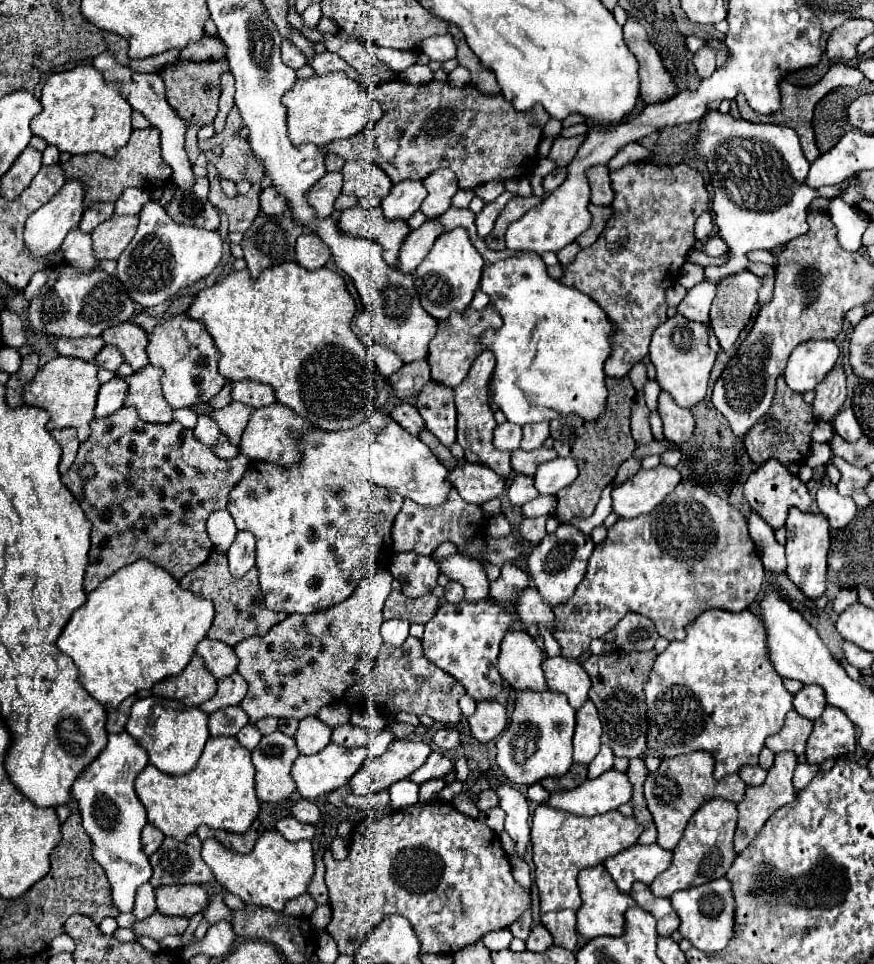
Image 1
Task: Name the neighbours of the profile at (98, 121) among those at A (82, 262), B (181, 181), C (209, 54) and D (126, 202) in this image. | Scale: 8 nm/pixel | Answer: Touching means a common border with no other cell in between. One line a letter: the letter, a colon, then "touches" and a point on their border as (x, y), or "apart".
A: apart
B: touches (115, 83)
C: apart
D: apart

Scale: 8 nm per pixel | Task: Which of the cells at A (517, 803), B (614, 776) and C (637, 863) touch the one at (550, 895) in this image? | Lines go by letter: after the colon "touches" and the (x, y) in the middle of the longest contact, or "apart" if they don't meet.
A: touches (529, 830)
B: touches (578, 815)
C: touches (620, 851)

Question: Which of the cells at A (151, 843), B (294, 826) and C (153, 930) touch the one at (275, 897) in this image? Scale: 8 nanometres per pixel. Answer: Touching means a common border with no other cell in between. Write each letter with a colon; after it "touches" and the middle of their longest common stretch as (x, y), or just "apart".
A: apart
B: touches (288, 839)
C: apart

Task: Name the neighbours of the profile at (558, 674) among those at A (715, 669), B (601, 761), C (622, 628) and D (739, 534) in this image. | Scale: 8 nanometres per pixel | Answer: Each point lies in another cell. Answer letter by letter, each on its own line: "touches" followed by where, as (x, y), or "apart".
A: apart
B: apart
C: apart
D: touches (568, 659)

